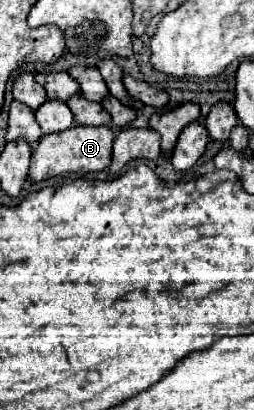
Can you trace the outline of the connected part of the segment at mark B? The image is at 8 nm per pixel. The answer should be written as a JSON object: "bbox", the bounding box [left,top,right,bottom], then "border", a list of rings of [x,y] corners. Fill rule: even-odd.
{"bbox":[29,125,113,181],"border":[[[75,125],[67,131],[43,135],[37,147],[31,155],[31,169],[29,177],[33,181],[45,181],[49,177],[61,175],[61,173],[89,173],[89,171],[101,171],[111,163],[111,145],[113,145],[113,129],[109,125],[99,127],[85,127]]]}

